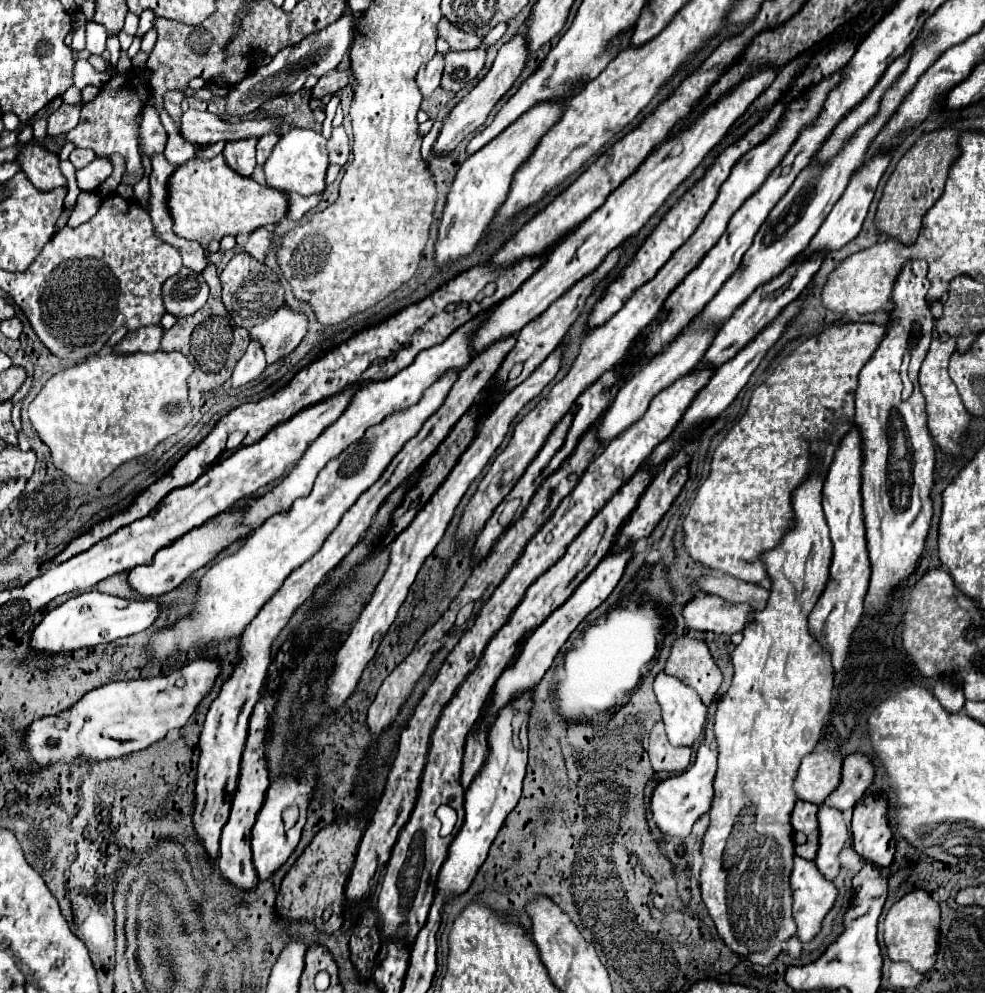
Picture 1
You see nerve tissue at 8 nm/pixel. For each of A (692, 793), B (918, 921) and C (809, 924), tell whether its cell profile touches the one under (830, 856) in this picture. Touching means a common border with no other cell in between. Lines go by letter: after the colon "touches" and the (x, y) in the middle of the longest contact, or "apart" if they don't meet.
A: apart
B: apart
C: touches (821, 872)

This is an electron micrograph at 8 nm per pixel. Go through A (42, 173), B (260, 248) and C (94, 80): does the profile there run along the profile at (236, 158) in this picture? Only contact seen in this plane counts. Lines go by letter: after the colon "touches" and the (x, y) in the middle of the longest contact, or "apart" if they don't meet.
A: apart
B: apart
C: apart

